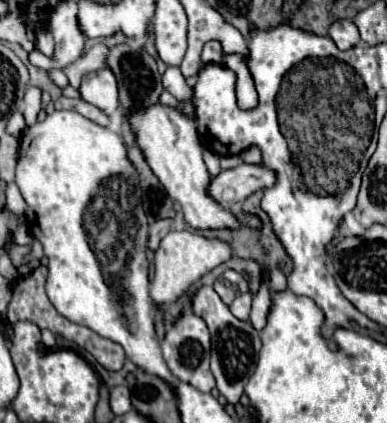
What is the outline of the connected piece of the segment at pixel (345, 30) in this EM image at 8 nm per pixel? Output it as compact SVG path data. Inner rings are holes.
M340 19L340 21L334 21L330 25L330 31L328 35L332 37L332 41L338 45L338 49L346 51L350 47L356 47L362 39L360 39L360 33L358 33L358 27L348 21L348 19Z

